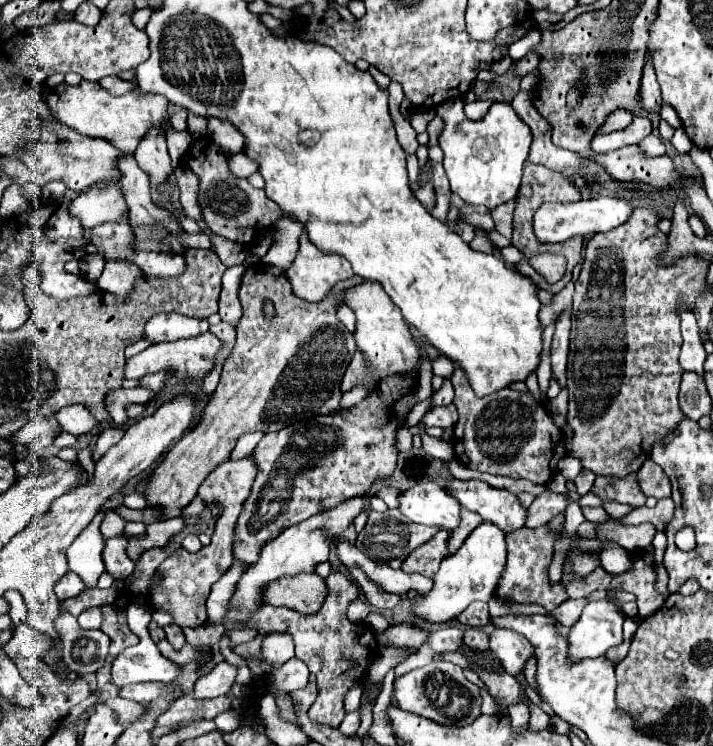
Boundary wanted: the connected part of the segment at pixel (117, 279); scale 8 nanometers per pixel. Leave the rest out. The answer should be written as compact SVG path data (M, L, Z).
M108 261L104 273L98 279L98 287L116 295L128 295L138 275L145 277L144 272L136 265L132 267L126 261Z

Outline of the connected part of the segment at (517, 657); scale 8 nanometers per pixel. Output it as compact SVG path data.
M494 629L490 635L490 651L500 657L506 671L518 679L524 673L526 661L534 655L534 647L530 641L514 631Z

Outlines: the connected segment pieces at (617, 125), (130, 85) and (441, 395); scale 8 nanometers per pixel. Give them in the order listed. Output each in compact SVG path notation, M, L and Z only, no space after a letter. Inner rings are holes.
M624 109L614 111L614 113L608 117L606 125L600 127L598 135L606 135L606 133L612 133L612 131L616 131L616 129L624 129L624 127L632 121L632 117L634 117L634 115L632 115L630 111L624 111Z
M116 75L112 77L104 77L104 79L100 79L100 85L106 89L106 91L110 91L112 95L122 95L122 93L128 93L128 91L132 91L138 83L136 83L136 77L132 79L132 81L122 81L122 79L118 79Z
M445 378L442 387L435 394L433 394L430 408L451 404L453 402L454 395L455 393L451 379Z

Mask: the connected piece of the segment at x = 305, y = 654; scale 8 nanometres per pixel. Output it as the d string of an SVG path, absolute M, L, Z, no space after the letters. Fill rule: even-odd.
M332 571L332 575L326 577L328 585L328 597L322 605L322 609L314 615L302 615L302 613L292 613L290 609L284 607L272 607L266 605L260 611L256 611L248 623L248 627L254 627L260 631L260 635L244 645L238 645L234 649L236 655L240 657L256 657L260 653L260 643L262 637L270 631L280 631L280 633L290 633L296 643L296 657L302 659L310 673L316 675L318 679L318 699L310 707L308 715L312 721L338 727L346 715L344 711L344 693L352 687L352 683L364 679L368 673L368 667L372 661L378 657L378 643L374 633L364 627L364 625L354 625L346 619L346 609L350 601L358 597L358 587L342 573Z

